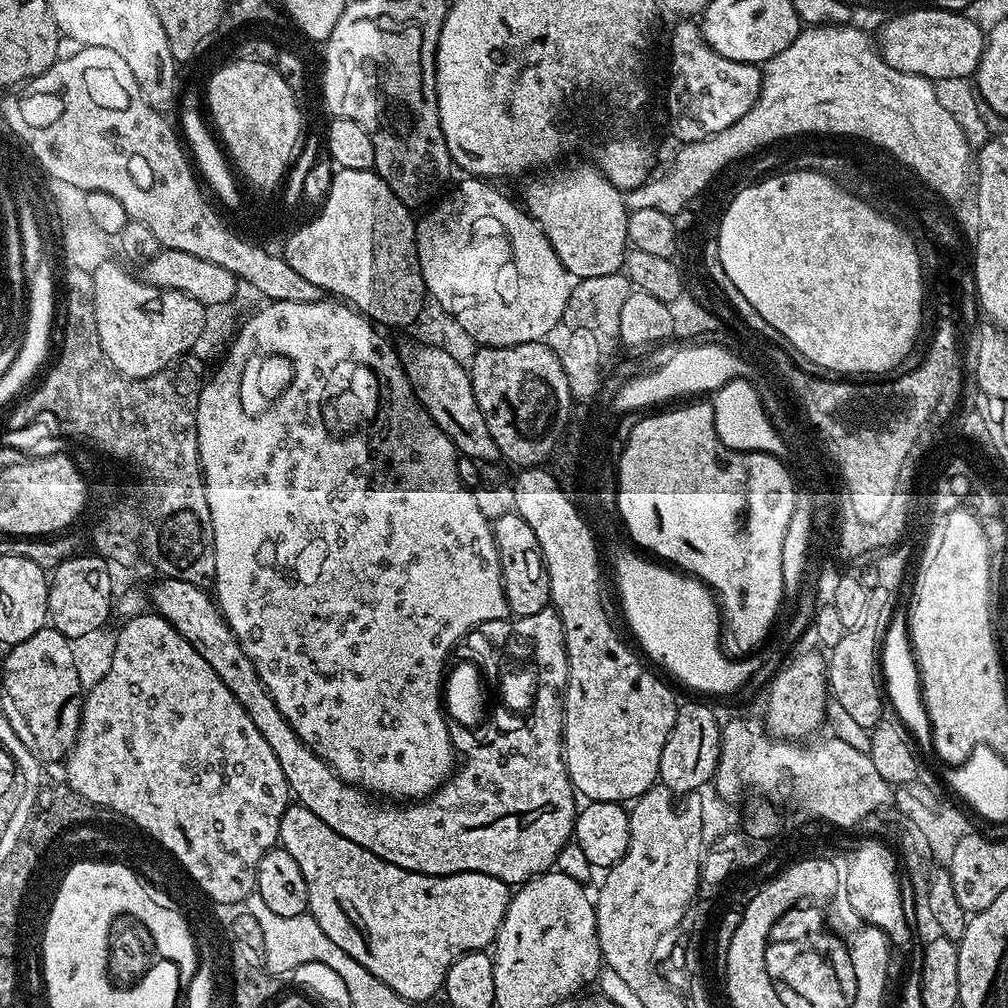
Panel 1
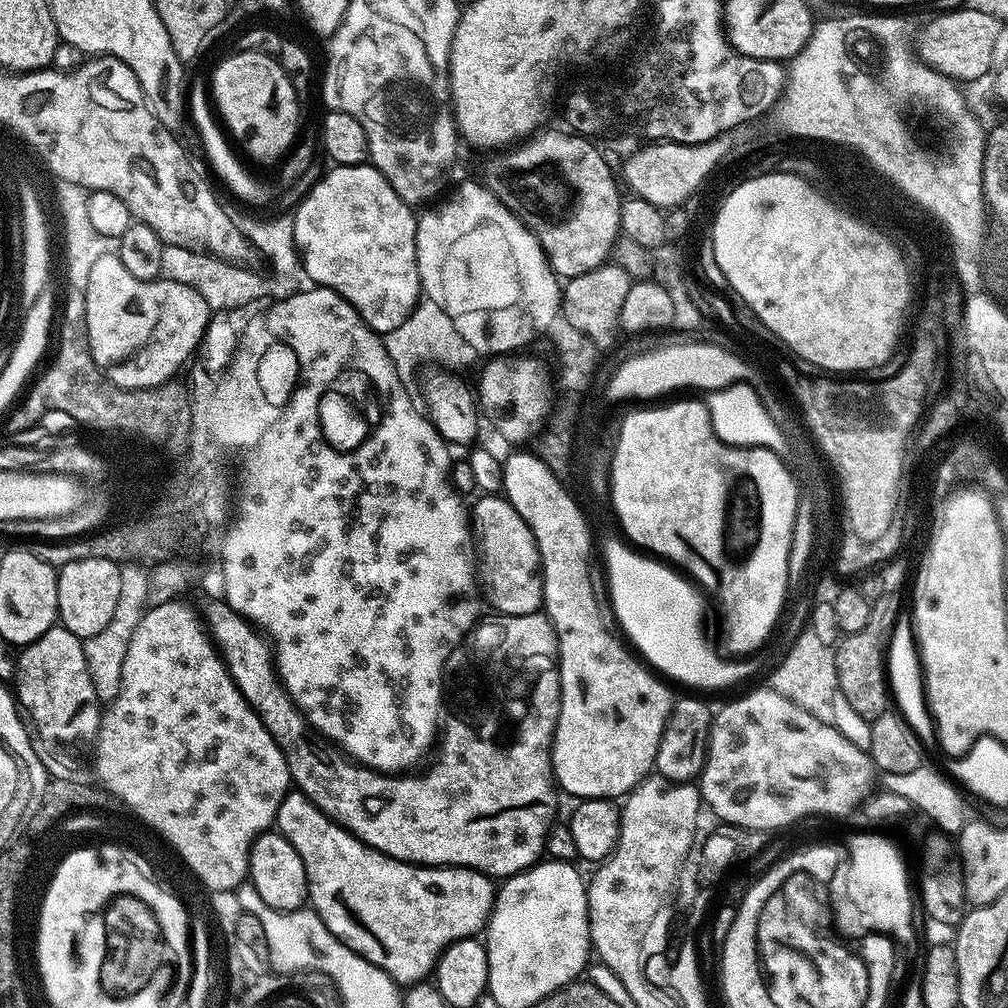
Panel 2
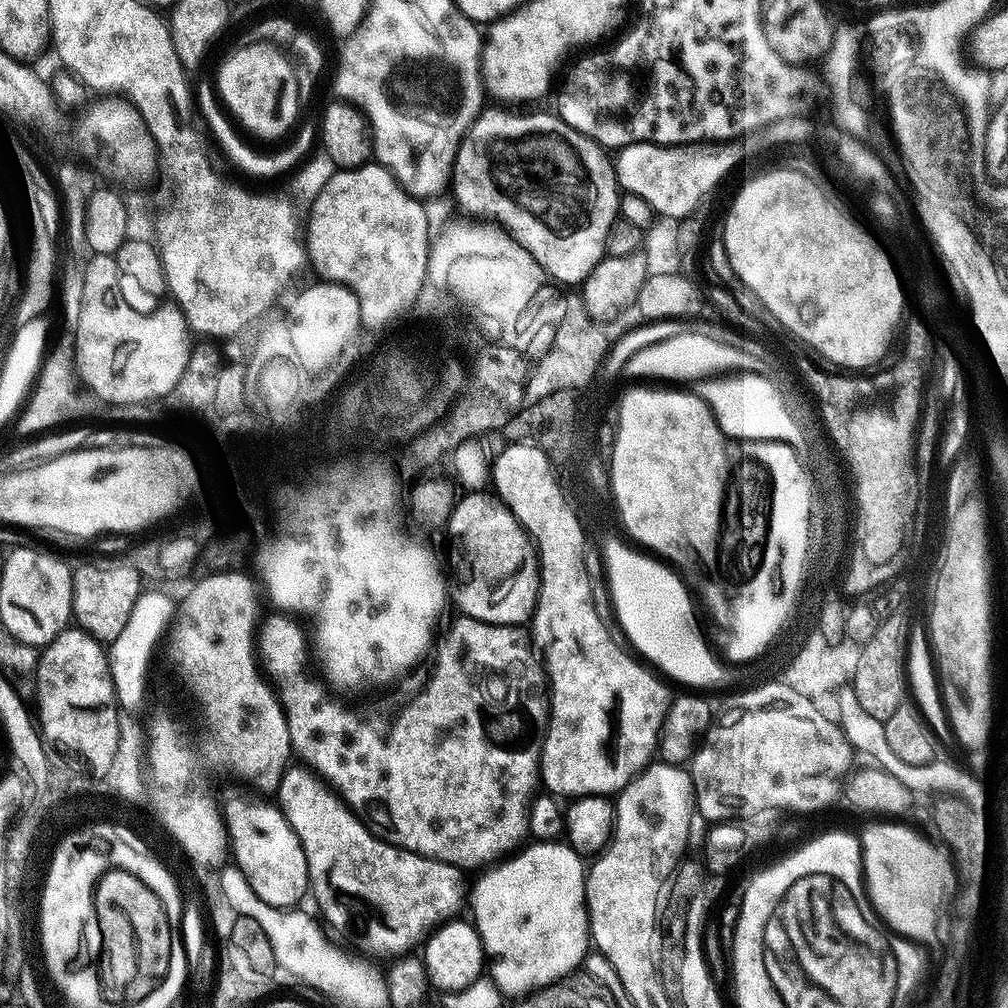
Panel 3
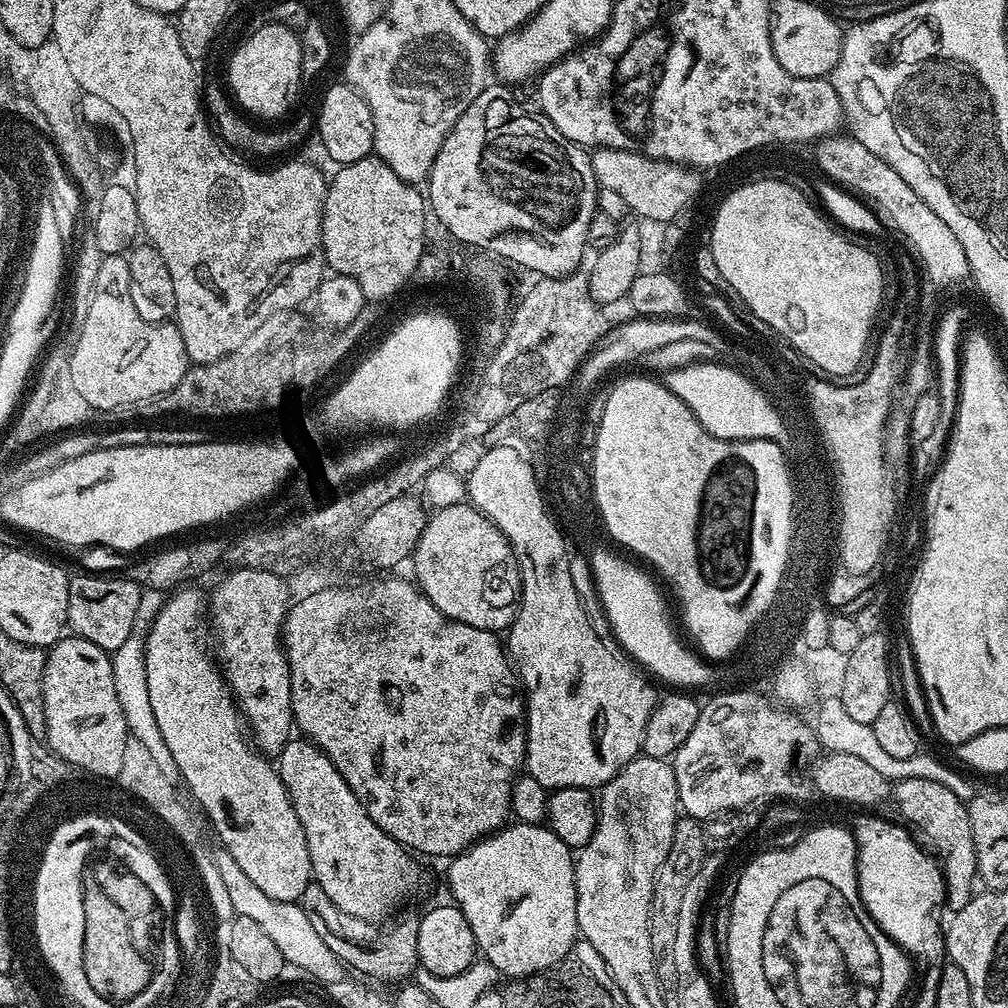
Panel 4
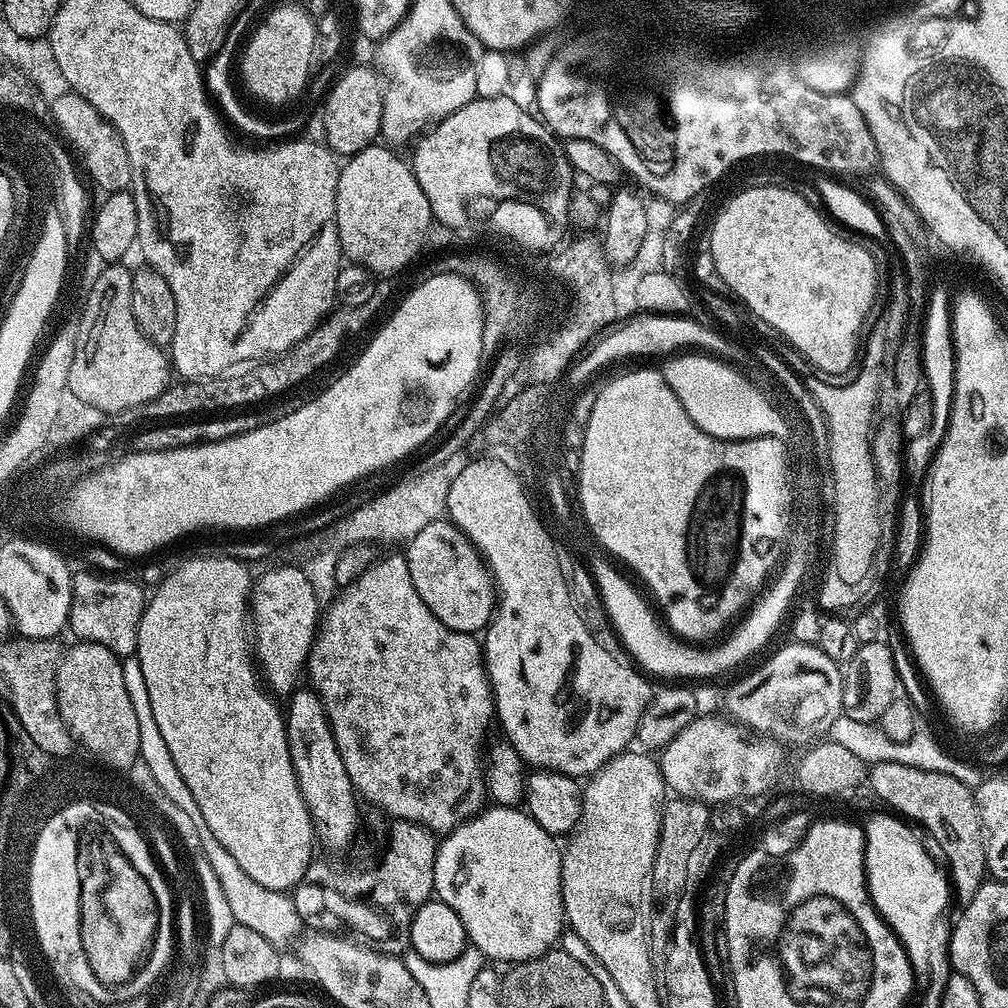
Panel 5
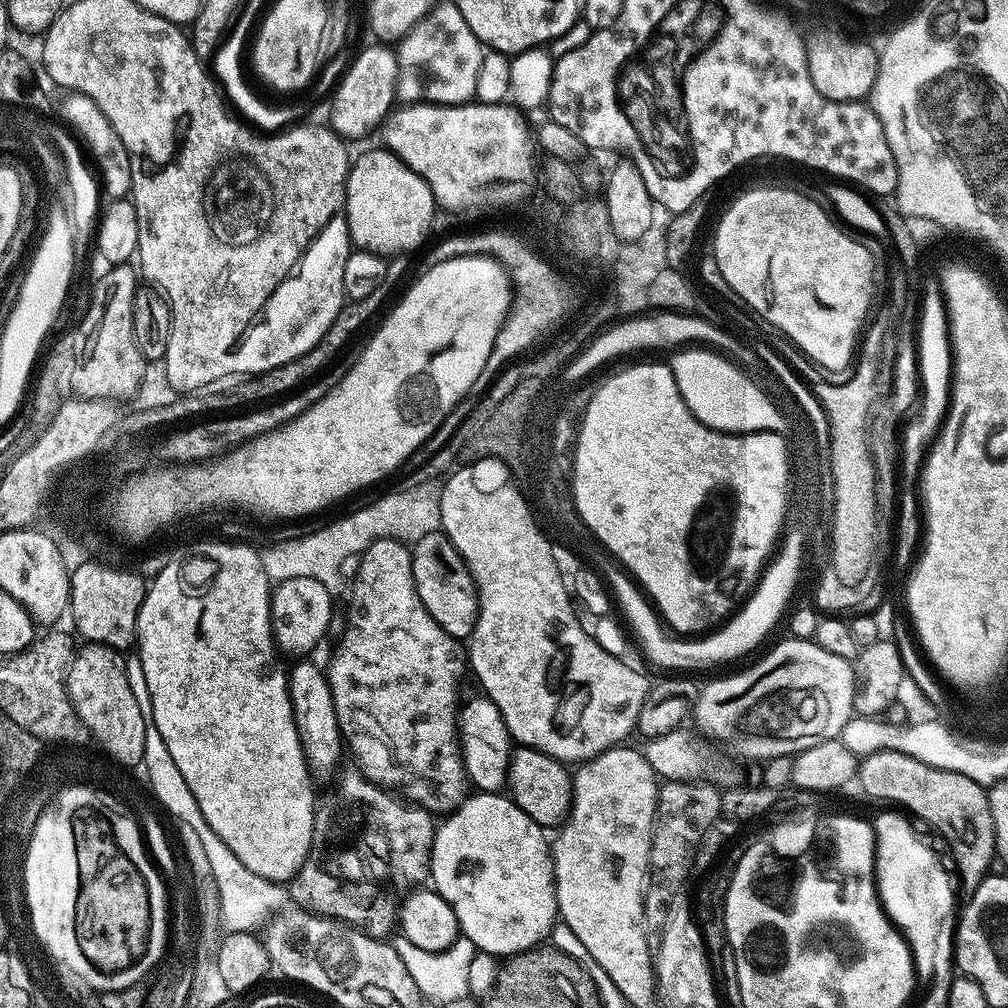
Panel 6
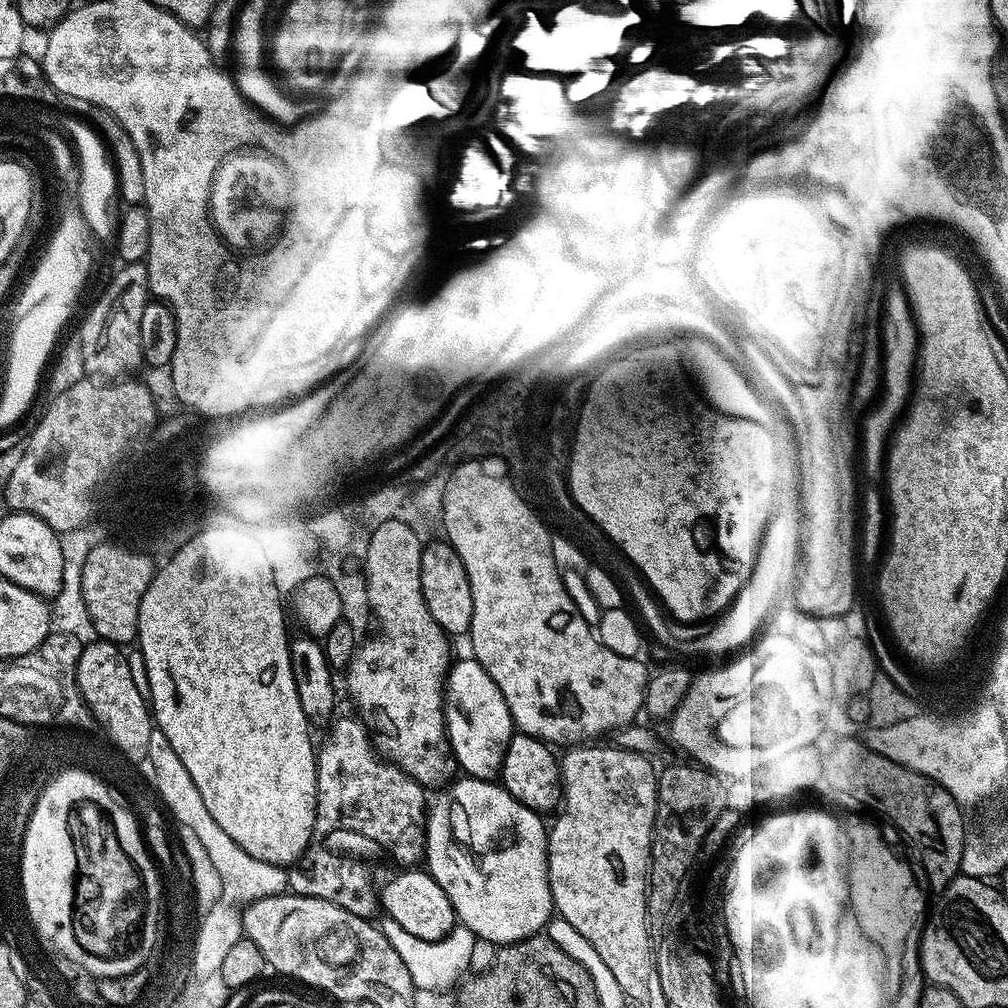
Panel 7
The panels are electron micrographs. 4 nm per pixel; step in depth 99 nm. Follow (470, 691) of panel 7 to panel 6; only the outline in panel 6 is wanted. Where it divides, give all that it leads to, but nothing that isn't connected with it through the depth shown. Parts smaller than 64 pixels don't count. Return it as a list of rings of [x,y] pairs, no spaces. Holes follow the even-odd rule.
[[[478,696],[466,704],[467,702],[458,712],[458,736],[465,772],[477,791],[499,793],[507,785],[514,742],[501,712],[494,706],[491,698]]]

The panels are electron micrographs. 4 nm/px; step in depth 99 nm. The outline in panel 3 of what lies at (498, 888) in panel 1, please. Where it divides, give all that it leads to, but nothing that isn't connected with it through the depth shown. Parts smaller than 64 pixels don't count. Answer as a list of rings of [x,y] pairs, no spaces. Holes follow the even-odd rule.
[[[307,767],[285,768],[280,785],[276,787],[274,800],[281,814],[290,822],[294,834],[298,834],[302,842],[308,867],[310,896],[311,899],[316,899],[316,904],[320,907],[319,915],[326,924],[328,919],[329,929],[352,932],[352,940],[361,948],[357,948],[361,953],[372,958],[407,957],[413,951],[411,948],[419,949],[440,925],[447,924],[449,920],[461,915],[460,907],[463,904],[465,907],[466,904],[465,873],[461,869],[380,840],[355,812]]]

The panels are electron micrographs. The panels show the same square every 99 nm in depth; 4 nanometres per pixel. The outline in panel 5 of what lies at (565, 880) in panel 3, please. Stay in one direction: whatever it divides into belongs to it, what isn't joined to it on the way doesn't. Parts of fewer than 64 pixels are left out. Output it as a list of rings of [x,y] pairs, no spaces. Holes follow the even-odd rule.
[[[488,806],[439,841],[434,862],[435,895],[462,918],[471,947],[482,950],[489,961],[533,960],[549,951],[566,928],[561,855],[561,845],[527,811],[519,807]]]

